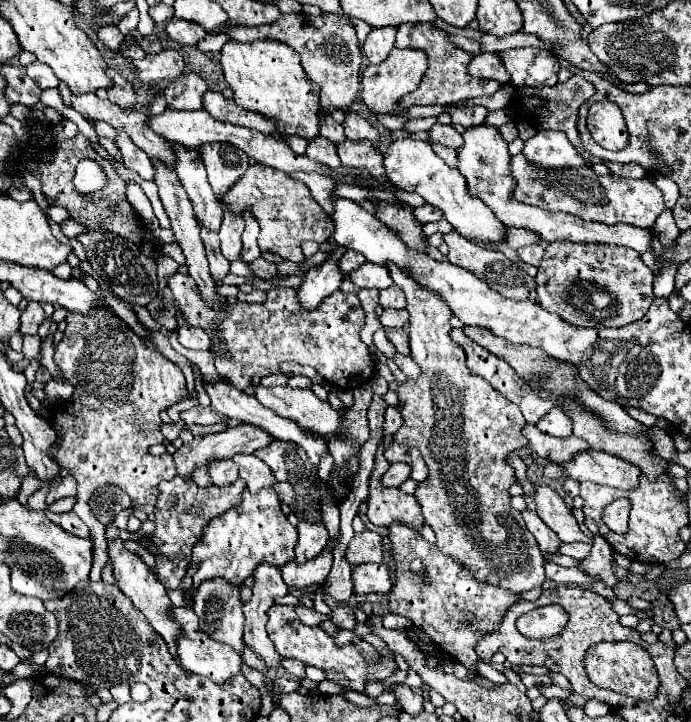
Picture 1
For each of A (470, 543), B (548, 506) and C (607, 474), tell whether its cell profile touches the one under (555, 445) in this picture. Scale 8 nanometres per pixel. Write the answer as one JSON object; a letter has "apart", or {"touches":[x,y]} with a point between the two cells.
{"A":{"touches":[525,436]},"B":"apart","C":{"touches":[573,456]}}

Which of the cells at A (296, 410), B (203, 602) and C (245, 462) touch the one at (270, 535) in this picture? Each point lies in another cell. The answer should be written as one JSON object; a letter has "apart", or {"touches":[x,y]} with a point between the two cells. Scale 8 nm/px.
{"A":"apart","B":{"touches":[210,580]},"C":{"touches":[259,491]}}

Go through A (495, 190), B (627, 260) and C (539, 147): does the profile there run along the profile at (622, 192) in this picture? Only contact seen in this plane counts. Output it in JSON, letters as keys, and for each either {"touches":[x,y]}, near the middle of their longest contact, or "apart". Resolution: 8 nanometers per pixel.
{"A":{"touches":[563,211]},"B":"apart","C":{"touches":[548,169]}}

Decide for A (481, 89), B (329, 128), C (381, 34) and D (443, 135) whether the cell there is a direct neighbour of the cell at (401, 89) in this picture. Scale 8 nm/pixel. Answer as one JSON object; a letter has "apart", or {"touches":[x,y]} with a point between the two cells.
{"A":{"touches":[421,77]},"B":"apart","C":{"touches":[383,60]},"D":"apart"}

